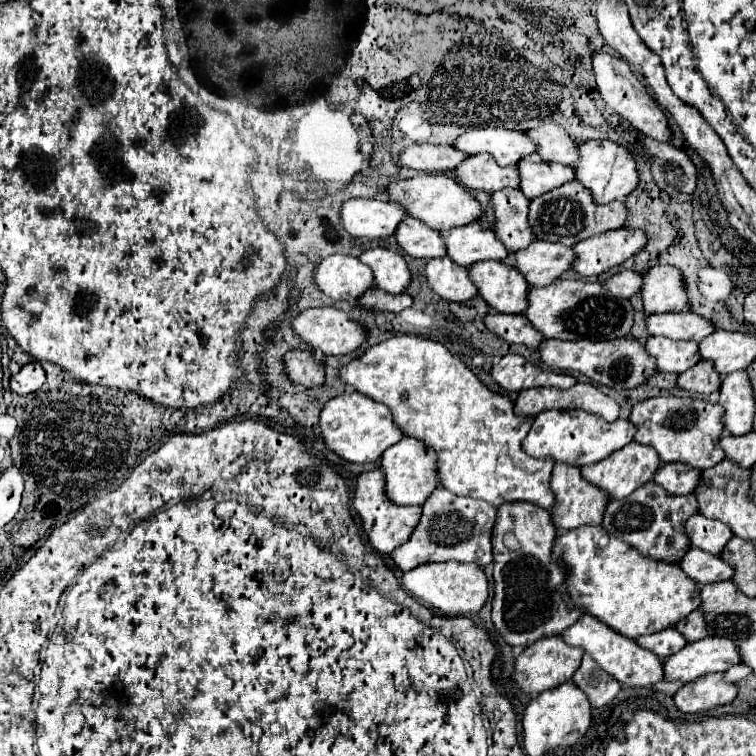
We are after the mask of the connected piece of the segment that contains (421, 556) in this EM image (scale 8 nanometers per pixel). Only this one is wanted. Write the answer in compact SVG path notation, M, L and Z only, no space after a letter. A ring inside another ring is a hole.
M436 489L422 505L422 519L412 533L412 539L392 551L392 561L398 569L410 571L430 561L462 561L486 567L492 563L492 525L496 523L496 507L486 501L458 497L446 489ZM476 515L494 519L490 525L480 525Z

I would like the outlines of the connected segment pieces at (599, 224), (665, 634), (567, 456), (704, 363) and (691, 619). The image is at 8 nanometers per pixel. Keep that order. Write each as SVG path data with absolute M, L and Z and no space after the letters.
M570 181L558 189L552 189L530 203L530 225L534 227L534 233L542 241L552 241L552 243L562 243L566 247L574 247L576 243L602 235L610 229L620 229L626 219L626 205L624 201L614 201L606 205L594 203L588 187L582 187L578 181Z
M672 627L672 629L652 633L652 635L642 635L636 639L636 643L642 645L644 649L654 651L660 659L666 659L666 657L678 653L688 641Z
M578 409L546 411L536 415L536 421L522 447L532 457L554 457L556 461L584 467L602 461L610 453L628 445L634 439L634 431L634 423L630 423L628 419L616 419L608 423L598 415L590 415L588 411Z
M710 359L698 361L694 367L690 367L678 377L680 389L686 389L700 397L708 397L710 393L718 391L720 385L722 385L722 379L714 371L714 363L710 363Z
M700 609L692 611L686 619L682 619L680 623L676 623L676 629L688 639L688 641L698 641L698 639L704 639L708 635L706 631L706 621L704 621L704 615Z

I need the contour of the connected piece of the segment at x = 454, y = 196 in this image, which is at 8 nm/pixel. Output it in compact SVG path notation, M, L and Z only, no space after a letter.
M418 175L406 181L396 181L386 191L390 201L400 203L408 215L418 217L436 231L450 231L454 227L474 223L474 219L480 219L484 213L480 201L450 175Z

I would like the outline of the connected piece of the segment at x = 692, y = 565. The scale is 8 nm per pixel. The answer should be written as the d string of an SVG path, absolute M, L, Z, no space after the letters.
M690 549L680 561L682 571L700 585L728 581L734 575L734 567L722 561L718 555L710 555L702 549Z

